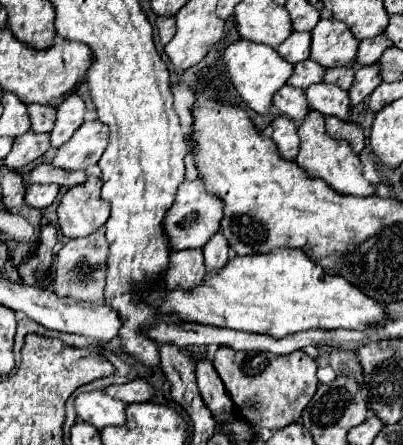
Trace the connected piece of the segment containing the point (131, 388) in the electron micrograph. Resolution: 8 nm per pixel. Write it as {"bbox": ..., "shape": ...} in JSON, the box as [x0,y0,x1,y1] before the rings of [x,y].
{"bbox":[106,380,154,404],"shape":[[[132,380],[128,384],[116,384],[108,386],[106,394],[112,398],[122,400],[124,404],[134,404],[134,402],[148,402],[154,398],[154,388],[146,380]]]}

